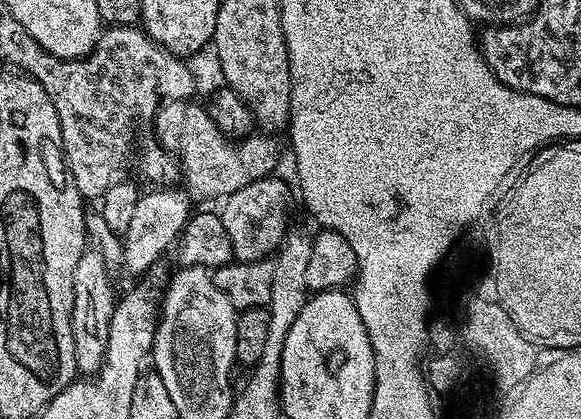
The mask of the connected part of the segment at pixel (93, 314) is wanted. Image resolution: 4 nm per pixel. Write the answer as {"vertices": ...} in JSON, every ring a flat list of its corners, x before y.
{"vertices":[[88,249,73,269,73,349,75,370,79,373,94,373,105,361,109,345,109,321,117,306,117,294,111,288,113,276,106,272,105,261,99,251]]}

